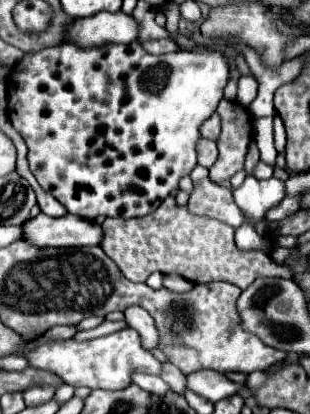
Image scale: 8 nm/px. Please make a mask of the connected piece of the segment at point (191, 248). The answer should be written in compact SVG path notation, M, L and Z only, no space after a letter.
M169 194L161 206L143 218L107 218L103 222L103 252L119 266L121 274L131 282L145 282L151 272L175 272L189 282L223 280L245 290L259 276L293 278L289 264L273 262L269 250L239 250L235 244L235 228L209 216L197 216L179 206Z

